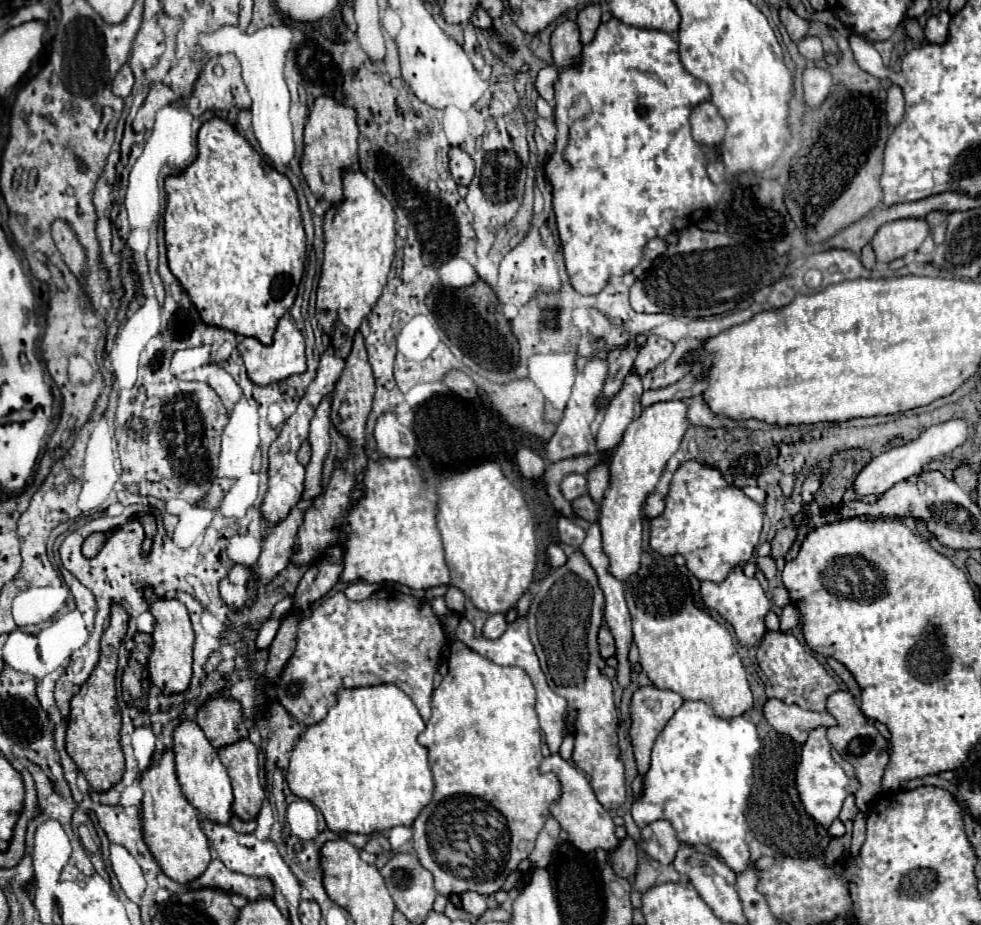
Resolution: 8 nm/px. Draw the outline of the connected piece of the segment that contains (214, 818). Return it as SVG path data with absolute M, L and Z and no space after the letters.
M189 720L181 722L175 728L173 740L175 740L175 746L173 746L175 768L177 768L177 778L183 788L183 794L203 816L207 816L207 820L217 824L229 824L229 820L233 818L233 810L231 810L233 790L231 790L231 780L227 776L227 770L217 756L217 750L209 744L203 730Z

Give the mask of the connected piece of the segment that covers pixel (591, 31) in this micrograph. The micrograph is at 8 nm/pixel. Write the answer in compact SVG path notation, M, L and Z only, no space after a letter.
M591 4L591 6L587 6L579 12L577 26L579 26L579 32L581 32L583 44L589 44L593 40L599 24L601 24L601 8L597 4Z

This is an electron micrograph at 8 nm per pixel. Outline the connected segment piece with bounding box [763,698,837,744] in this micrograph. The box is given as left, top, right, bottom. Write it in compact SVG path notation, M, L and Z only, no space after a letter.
M777 698L767 700L767 704L763 706L763 714L777 732L791 736L799 744L807 740L813 728L817 726L829 728L837 724L837 720L829 712L813 712L813 710L803 710L799 706L787 706Z

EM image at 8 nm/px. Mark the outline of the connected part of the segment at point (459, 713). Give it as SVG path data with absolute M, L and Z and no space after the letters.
M455 640L451 644L449 672L433 690L431 710L433 716L425 732L419 734L419 744L429 752L435 794L413 824L413 848L423 868L433 874L437 892L445 898L469 890L489 896L501 890L505 878L533 852L537 834L551 816L549 808L561 796L559 778L539 772L541 728L535 716L535 688L521 668L497 666Z

